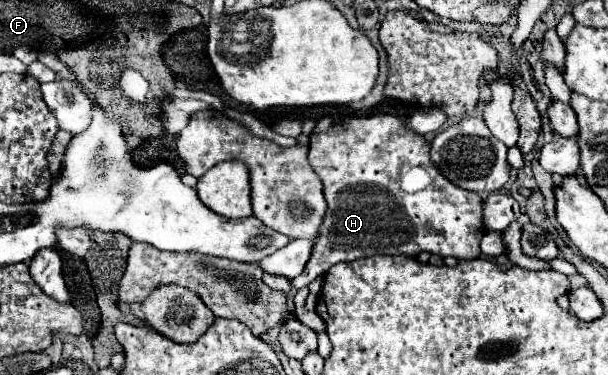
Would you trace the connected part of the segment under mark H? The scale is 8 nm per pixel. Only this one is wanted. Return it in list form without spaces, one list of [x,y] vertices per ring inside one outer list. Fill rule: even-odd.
[[[323,116],[311,132],[309,164],[323,182],[327,212],[321,230],[313,242],[311,258],[305,270],[291,280],[297,290],[313,282],[337,262],[351,262],[375,254],[419,256],[421,250],[427,250],[429,254],[439,254],[441,258],[455,256],[459,260],[473,260],[481,256],[479,242],[485,234],[481,196],[445,180],[429,158],[429,142],[425,142],[423,136],[407,130],[397,116]]]

